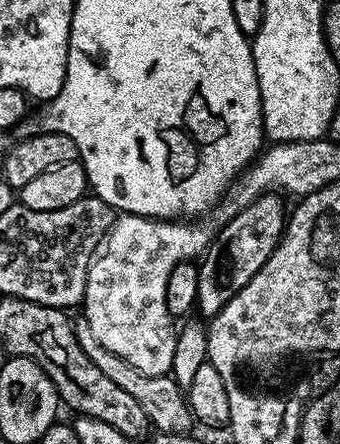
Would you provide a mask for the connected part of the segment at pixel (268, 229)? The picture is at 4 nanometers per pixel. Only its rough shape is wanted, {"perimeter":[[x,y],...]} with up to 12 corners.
{"perimeter":[[253,198],[222,229],[227,289],[199,290],[196,309],[216,316],[282,240],[288,205]]}

